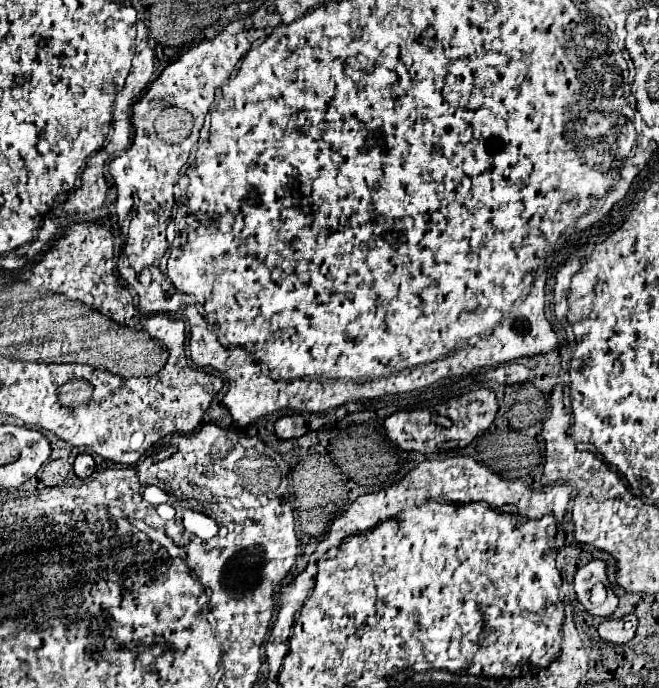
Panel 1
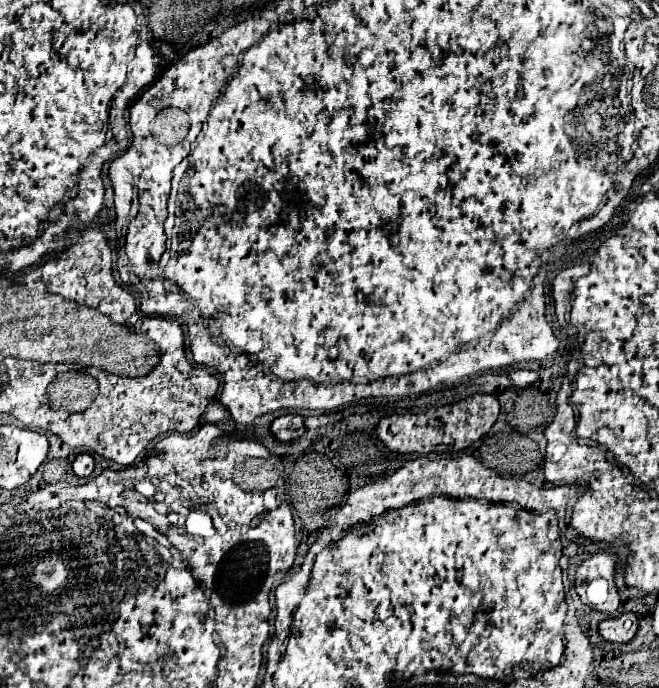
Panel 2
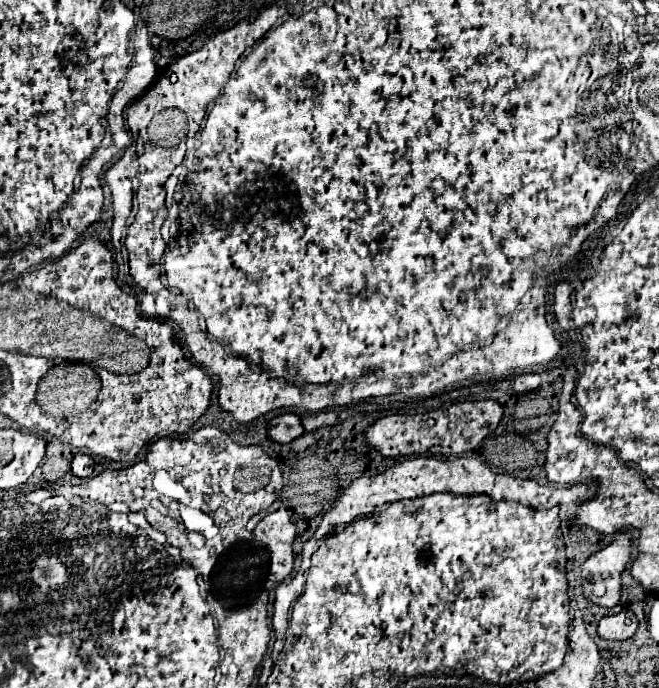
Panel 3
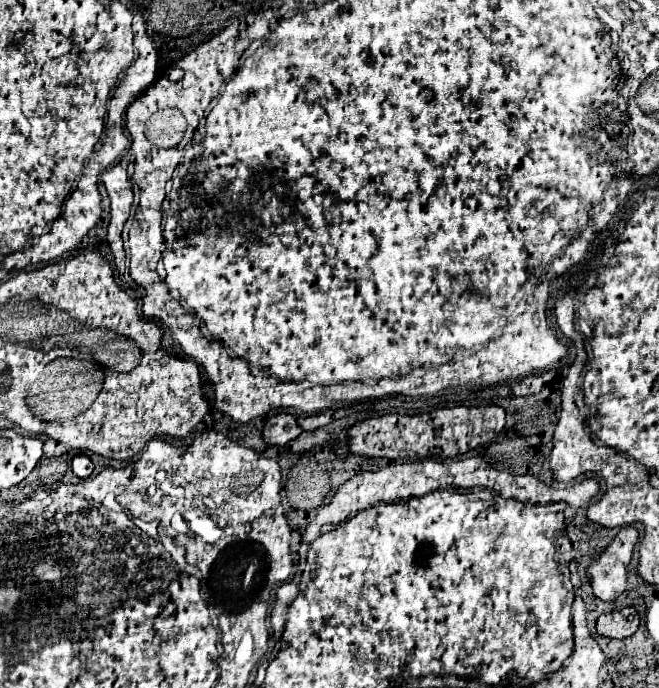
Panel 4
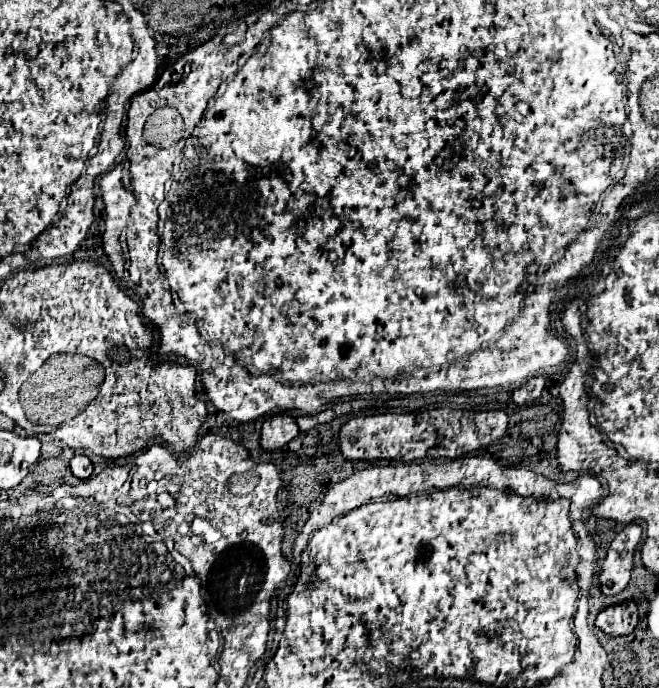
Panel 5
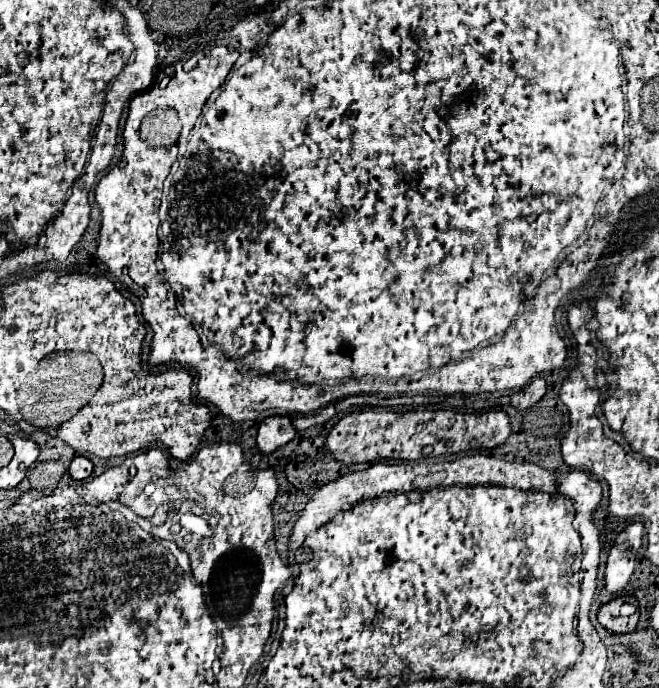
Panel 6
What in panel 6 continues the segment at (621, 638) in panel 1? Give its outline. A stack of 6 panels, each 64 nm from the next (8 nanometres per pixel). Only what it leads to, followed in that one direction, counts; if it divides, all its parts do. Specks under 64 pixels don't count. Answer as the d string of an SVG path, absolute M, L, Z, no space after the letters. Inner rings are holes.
M616 600L602 604L600 612L598 612L598 622L610 632L632 632L638 624L638 614L622 616L618 608L620 608L620 604Z

